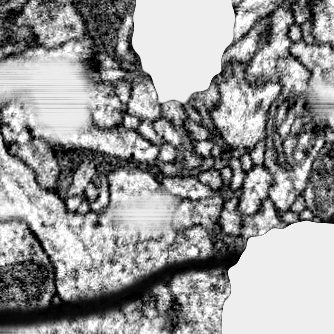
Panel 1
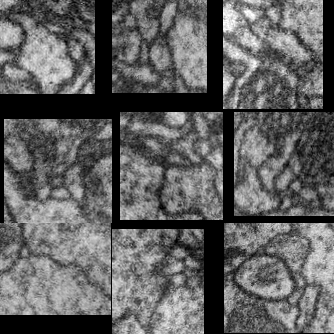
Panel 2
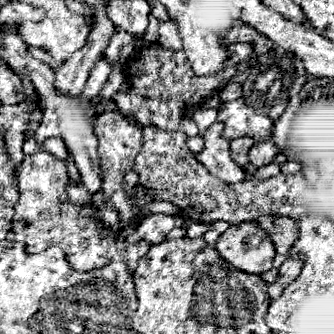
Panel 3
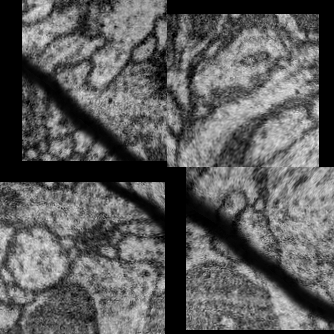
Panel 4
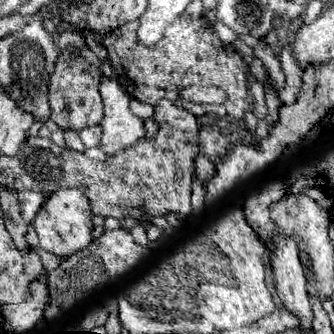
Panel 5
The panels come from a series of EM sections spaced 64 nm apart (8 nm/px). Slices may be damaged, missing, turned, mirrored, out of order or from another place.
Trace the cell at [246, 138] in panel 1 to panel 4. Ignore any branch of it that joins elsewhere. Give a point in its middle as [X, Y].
[126, 20]

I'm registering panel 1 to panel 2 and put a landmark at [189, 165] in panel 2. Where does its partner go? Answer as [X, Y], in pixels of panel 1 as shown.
[201, 194]

